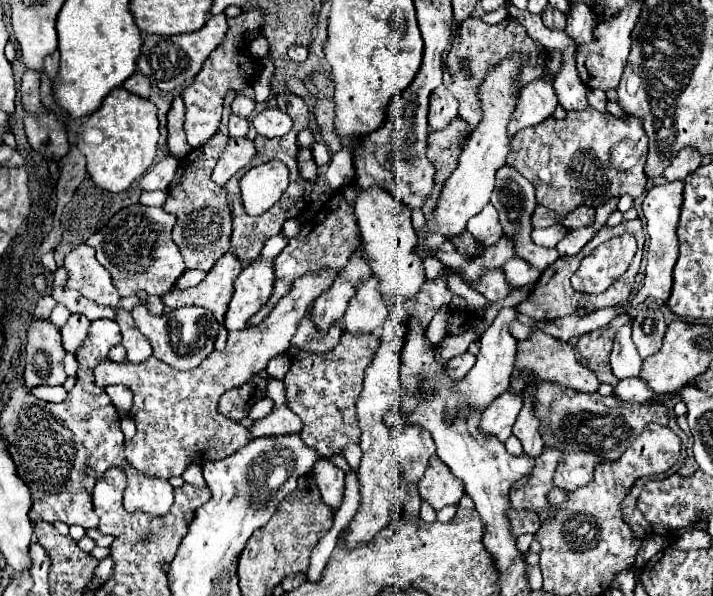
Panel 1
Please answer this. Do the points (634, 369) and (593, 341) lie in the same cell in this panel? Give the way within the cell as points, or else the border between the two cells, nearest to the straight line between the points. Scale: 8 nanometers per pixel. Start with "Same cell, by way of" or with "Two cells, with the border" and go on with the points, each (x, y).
Two cells, with the border (619, 381), (614, 376), (609, 359), (613, 341), (617, 336), (618, 330), (624, 324), (630, 322)

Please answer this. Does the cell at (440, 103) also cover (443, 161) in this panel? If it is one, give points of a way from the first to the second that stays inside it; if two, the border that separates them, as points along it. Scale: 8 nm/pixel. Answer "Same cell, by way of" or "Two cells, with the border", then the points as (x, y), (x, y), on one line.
Two cells, with the border (429, 131), (444, 131), (446, 129), (446, 126), (449, 126), (452, 123), (452, 120), (454, 120), (454, 118), (459, 117)

